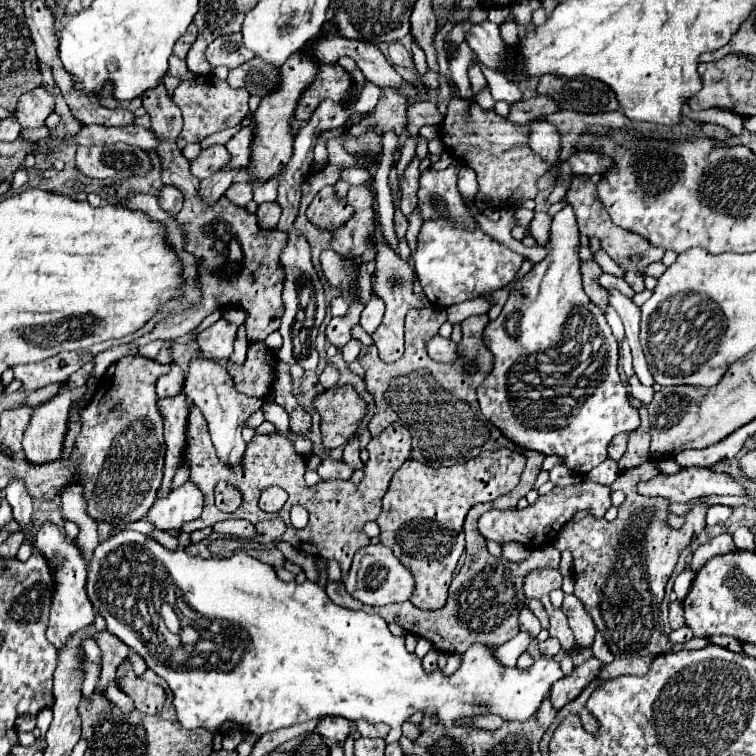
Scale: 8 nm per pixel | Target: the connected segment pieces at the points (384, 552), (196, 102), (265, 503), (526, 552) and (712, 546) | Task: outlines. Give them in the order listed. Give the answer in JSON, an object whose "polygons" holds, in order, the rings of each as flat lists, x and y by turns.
{"polygons":[[[369,544,361,550,357,550,353,564,349,568,349,572,343,578,347,592,361,600,363,604,371,604,371,606,383,606,383,604,391,604,391,602,405,602,411,598,413,592,413,578,411,572,393,556,391,548,383,546,383,544]],[[213,74,197,76,193,80,181,82,173,90,171,98,183,112,183,128,181,136,179,136,179,148,183,148,185,144,191,144,191,142,201,142,209,134,215,134,215,132,221,132,225,128,239,124,245,118,245,114,249,112,247,88,231,88,227,82,215,78]],[[271,486,271,488,263,490,259,507,267,513,277,513,282,509,285,502,287,502,287,492,279,486]],[[519,542,503,544,503,558,511,562,519,562,527,559,531,554,531,548,526,548]],[[719,534,713,540,701,544,699,548,695,548,693,552,693,560,691,560,691,570,697,572,709,558,717,556,717,554,727,554,727,552,735,552,735,542,731,534]]]}

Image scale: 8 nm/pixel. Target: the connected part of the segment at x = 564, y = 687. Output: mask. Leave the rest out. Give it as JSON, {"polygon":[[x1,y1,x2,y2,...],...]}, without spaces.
{"polygon":[[593,656,591,660,575,666,575,670,569,676,561,678,559,682,555,682,553,688,551,688,551,702,553,702,553,706,559,710,567,702,575,700,599,676,601,666,603,666,601,660]]}

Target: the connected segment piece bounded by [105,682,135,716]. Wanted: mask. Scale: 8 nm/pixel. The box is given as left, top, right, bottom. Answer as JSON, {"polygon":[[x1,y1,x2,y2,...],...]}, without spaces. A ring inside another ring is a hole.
{"polygon":[[111,682,111,684,107,686,107,690,105,690,105,692,109,694,111,702,113,702,117,708,121,708,121,710,123,710,123,714,125,714,125,716,129,716,129,714,133,712,135,704,131,702,131,698,129,698,125,692,121,692,121,690,115,686,115,682]]}

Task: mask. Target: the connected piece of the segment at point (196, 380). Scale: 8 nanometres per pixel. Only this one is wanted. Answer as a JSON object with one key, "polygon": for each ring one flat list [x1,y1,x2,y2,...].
{"polygon":[[195,356,191,360,191,368,185,374,185,388,183,388,183,392,203,412,203,416,205,416,205,420,209,424,209,434,211,434,211,440,213,440,215,450,219,454,219,460,225,466,231,466,233,472,243,470,241,468,241,460,243,460,243,452,245,452,245,442,241,438,241,430,243,430,245,420,253,412,257,412,261,408,263,400,239,394,233,388,233,380,231,380,229,372,223,366,219,366,215,360,207,360,207,358,201,358,201,356]]}

